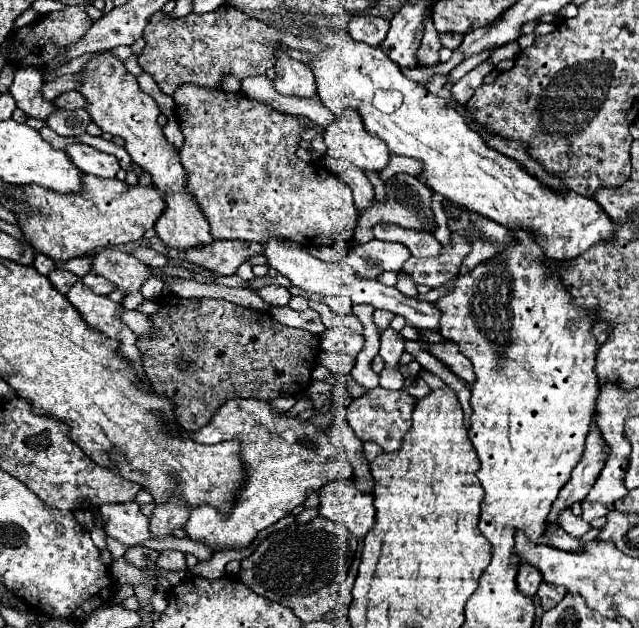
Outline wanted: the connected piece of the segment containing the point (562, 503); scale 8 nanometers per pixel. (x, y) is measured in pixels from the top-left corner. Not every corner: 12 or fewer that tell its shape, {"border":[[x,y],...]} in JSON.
{"border":[[595,423],[585,453],[561,489],[547,521],[557,525],[561,511],[583,501],[593,487],[607,451]]}

